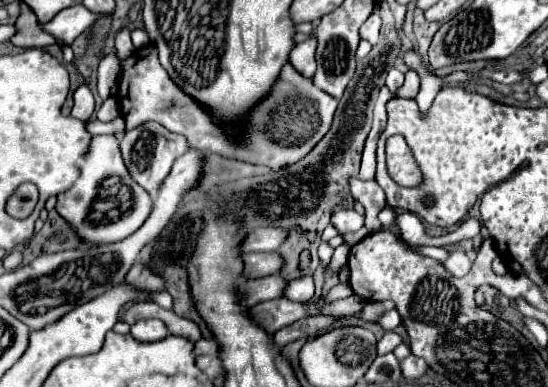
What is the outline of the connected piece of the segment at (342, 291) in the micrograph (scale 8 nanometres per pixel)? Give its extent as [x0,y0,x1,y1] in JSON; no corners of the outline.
[321,283,353,301]

